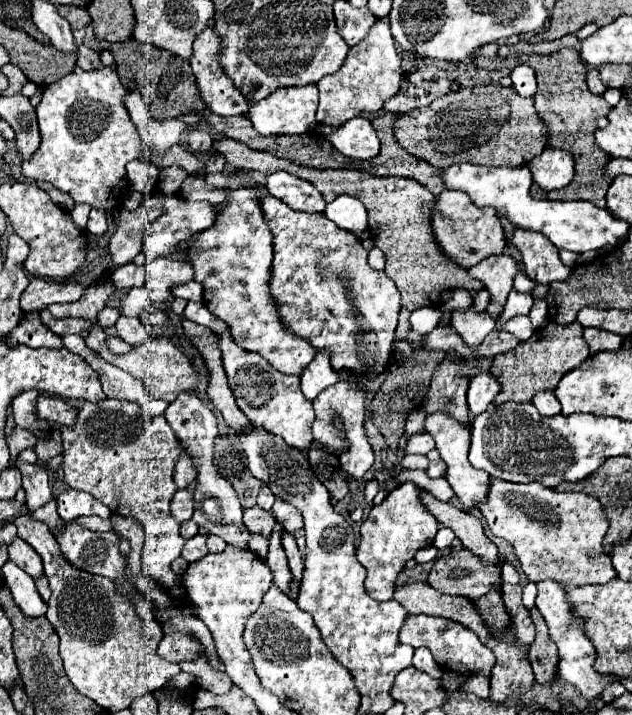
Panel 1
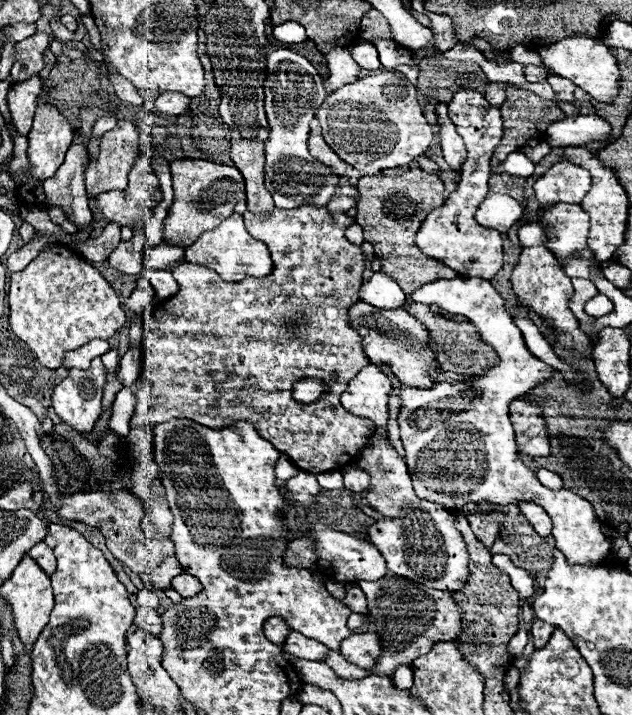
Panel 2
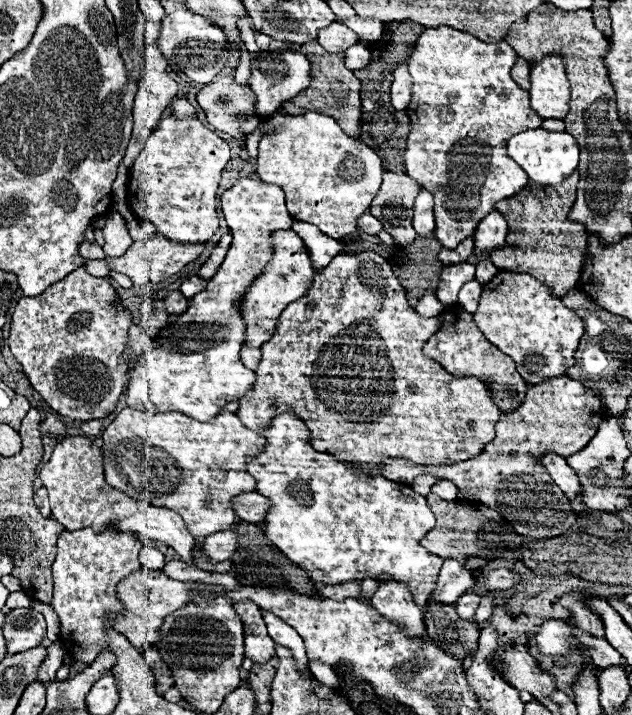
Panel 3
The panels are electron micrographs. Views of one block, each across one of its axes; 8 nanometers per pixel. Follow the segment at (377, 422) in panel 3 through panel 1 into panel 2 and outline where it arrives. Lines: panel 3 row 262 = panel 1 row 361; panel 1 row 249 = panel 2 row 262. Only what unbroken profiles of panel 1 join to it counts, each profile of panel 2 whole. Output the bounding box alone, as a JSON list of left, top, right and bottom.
[130,206,372,474]

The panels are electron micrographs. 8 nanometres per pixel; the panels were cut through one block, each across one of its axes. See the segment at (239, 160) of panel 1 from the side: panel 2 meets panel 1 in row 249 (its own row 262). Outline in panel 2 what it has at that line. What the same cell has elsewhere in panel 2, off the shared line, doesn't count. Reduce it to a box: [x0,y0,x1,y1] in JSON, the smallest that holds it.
[356,170,458,294]

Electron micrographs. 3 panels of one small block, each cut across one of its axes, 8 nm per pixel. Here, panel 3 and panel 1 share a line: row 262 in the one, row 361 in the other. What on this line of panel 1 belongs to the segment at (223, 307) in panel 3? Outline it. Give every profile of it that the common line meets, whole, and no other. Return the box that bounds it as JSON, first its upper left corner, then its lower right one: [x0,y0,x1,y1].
[184,302,314,450]

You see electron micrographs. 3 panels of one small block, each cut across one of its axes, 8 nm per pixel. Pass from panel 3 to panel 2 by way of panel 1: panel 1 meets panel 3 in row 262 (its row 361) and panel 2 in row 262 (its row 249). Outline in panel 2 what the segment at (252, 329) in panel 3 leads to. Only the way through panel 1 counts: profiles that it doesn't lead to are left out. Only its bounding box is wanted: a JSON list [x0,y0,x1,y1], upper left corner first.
[186,212,272,282]

